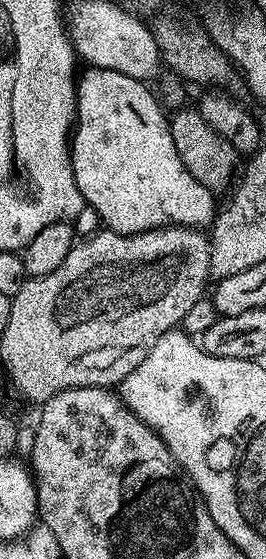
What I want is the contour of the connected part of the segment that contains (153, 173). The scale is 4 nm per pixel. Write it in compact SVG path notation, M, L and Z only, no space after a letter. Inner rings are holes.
M95 66L83 69L77 75L78 84L78 113L70 140L70 163L76 180L76 188L80 188L80 196L87 207L90 206L102 217L101 225L108 230L115 230L117 234L139 234L145 230L156 230L164 226L192 226L195 228L206 228L214 221L216 213L216 202L214 206L215 191L204 188L184 164L180 164L180 156L176 156L176 144L172 144L172 132L170 131L170 119L167 111L162 111L160 103L154 99L154 94L147 83L136 80L132 76L124 76L124 72L112 72L101 70Z

